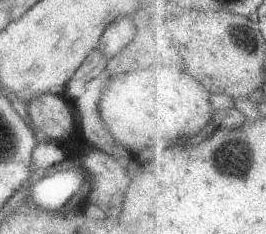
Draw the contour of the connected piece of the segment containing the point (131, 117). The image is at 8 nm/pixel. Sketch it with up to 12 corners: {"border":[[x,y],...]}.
{"border":[[192,75],[112,77],[98,113],[120,151],[198,135],[214,111]]}

